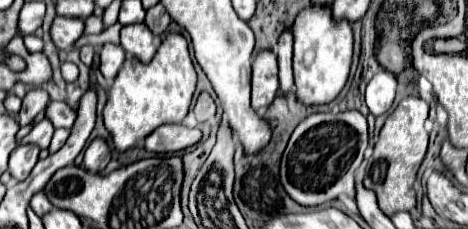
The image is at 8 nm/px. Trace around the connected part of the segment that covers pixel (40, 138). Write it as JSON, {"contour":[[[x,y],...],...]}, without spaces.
{"contour":[[[42,119],[40,123],[36,123],[36,125],[32,127],[32,131],[30,131],[24,139],[18,141],[18,145],[30,145],[30,143],[34,143],[34,145],[38,145],[40,149],[48,149],[50,139],[52,139],[52,133],[54,133],[52,123],[50,123],[48,119]]]}

